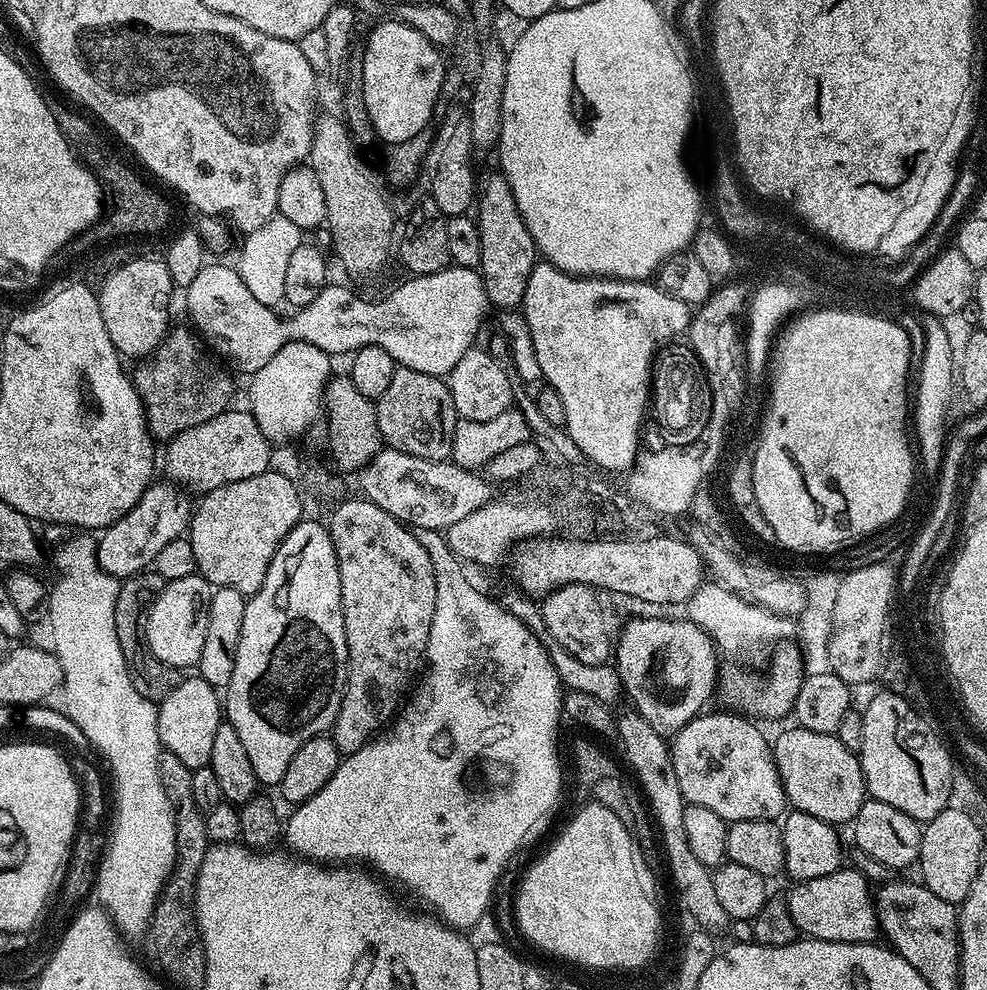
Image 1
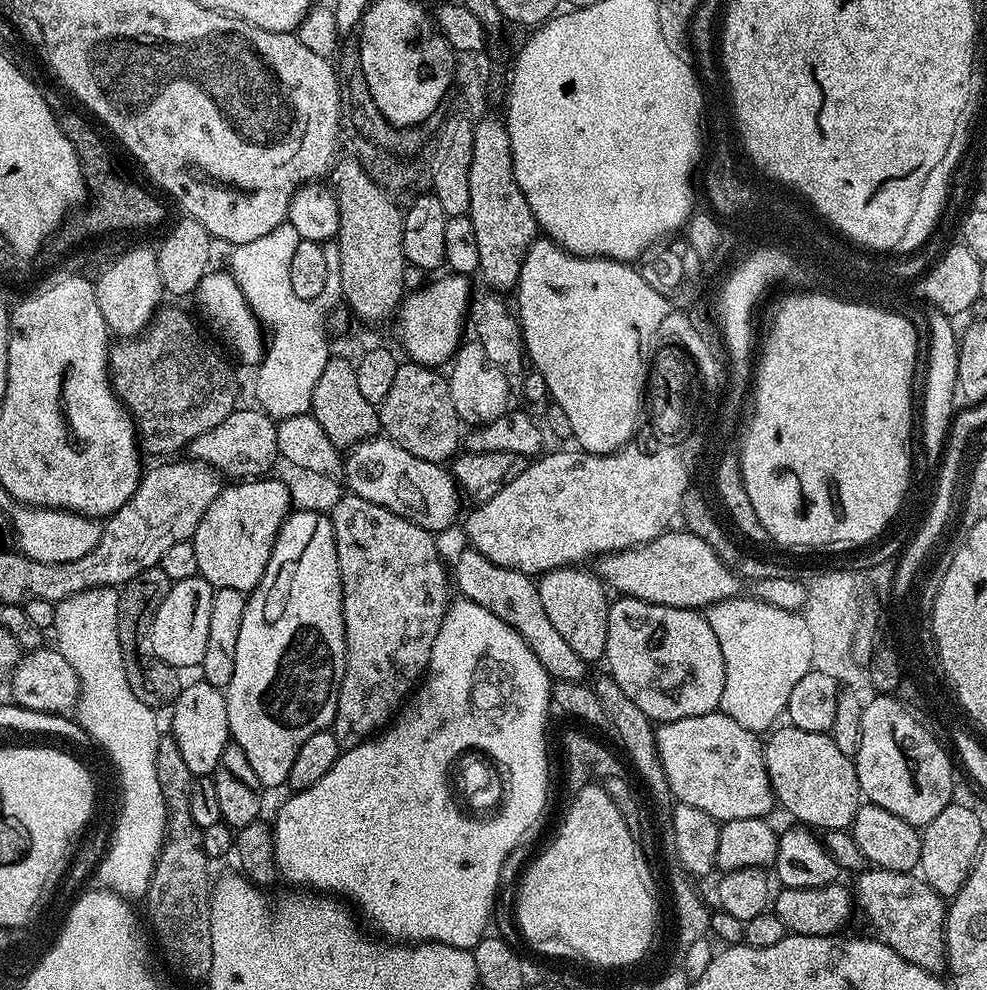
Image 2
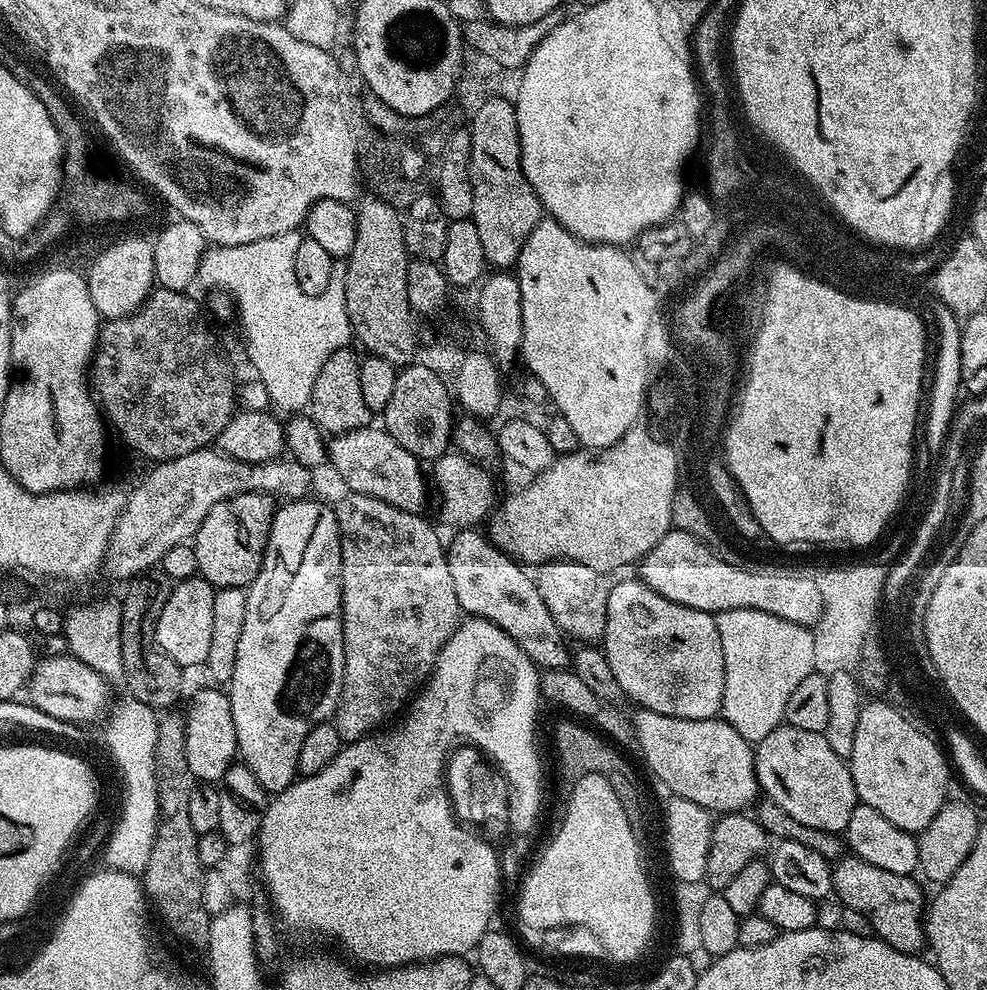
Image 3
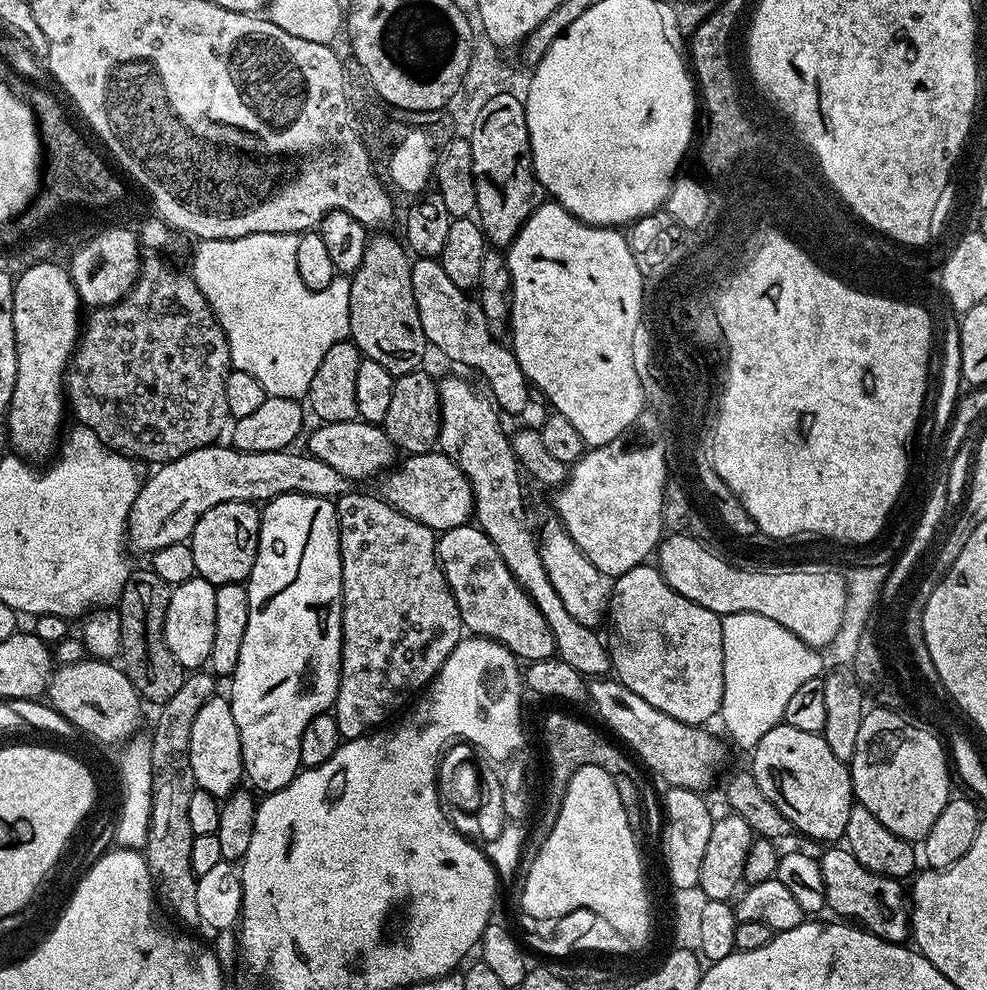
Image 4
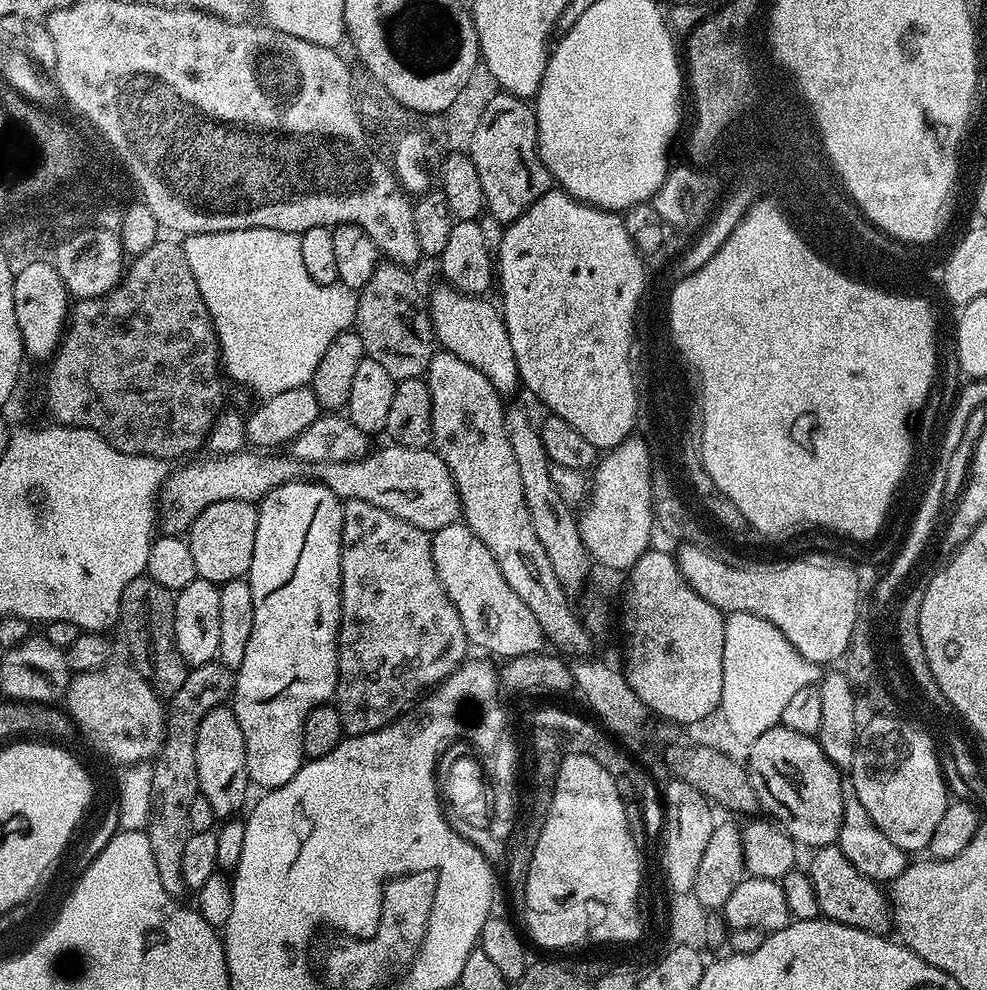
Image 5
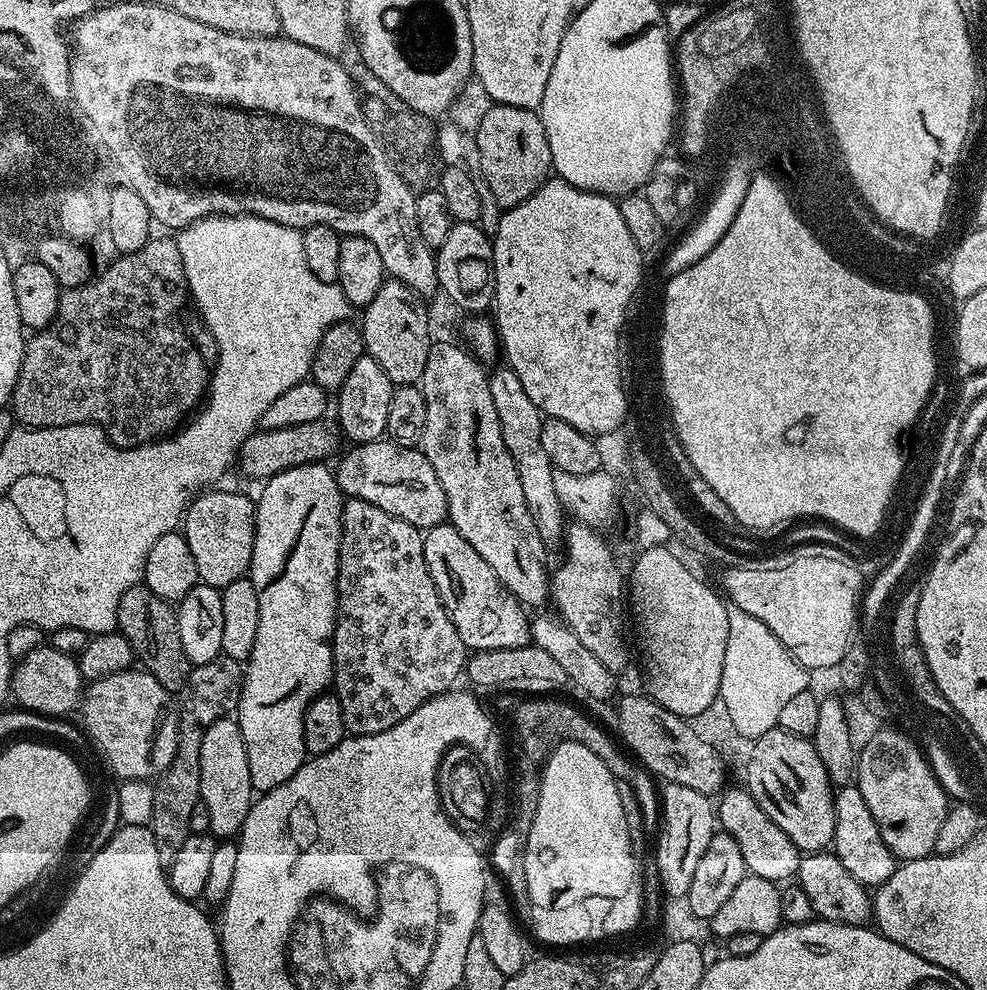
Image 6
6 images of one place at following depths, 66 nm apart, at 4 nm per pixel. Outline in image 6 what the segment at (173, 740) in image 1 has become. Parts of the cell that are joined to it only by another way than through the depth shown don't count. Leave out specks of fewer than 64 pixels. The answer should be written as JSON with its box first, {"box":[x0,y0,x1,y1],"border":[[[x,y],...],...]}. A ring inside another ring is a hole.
{"box":[198,719,254,838],"border":[[[235,719],[215,720],[202,734],[198,796],[210,814],[208,832],[213,837],[232,838],[244,827],[248,812],[254,803],[254,789],[250,782],[250,762],[246,762],[246,742]]]}

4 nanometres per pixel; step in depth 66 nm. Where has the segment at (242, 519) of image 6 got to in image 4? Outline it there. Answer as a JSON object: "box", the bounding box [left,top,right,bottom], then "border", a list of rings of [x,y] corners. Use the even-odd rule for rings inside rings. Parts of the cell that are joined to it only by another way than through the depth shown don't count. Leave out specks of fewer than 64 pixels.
{"box":[190,500,261,586],"border":[[[251,500],[210,506],[210,510],[198,518],[190,537],[196,575],[217,586],[244,584],[252,572],[258,550],[260,513],[261,509]]]}

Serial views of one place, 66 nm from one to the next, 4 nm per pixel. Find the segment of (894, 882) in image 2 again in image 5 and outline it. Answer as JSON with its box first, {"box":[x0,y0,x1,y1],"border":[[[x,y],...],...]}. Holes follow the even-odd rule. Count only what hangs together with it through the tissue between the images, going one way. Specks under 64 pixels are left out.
{"box":[806,844,892,934],"border":[[[836,844],[815,849],[811,856],[812,865],[807,865],[806,871],[812,880],[814,894],[818,894],[818,906],[823,919],[877,934],[887,933],[892,928],[889,893],[885,889],[883,892],[880,889],[883,887],[877,881],[854,870],[850,858],[846,858]]]}

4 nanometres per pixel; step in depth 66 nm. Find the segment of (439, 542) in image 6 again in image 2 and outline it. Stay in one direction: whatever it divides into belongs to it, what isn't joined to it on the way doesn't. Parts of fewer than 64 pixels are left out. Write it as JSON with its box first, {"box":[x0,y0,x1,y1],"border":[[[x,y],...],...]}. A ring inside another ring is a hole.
{"box":[454,546,590,682],"border":[[[471,546],[465,547],[465,552],[456,560],[456,576],[454,572],[454,584],[460,587],[459,595],[465,600],[478,602],[482,606],[486,606],[486,610],[490,610],[490,614],[498,614],[498,618],[502,618],[502,622],[506,622],[513,628],[518,635],[526,642],[526,646],[530,646],[530,650],[534,650],[534,654],[538,658],[538,662],[542,662],[542,666],[552,677],[553,681],[559,682],[581,682],[585,679],[590,668],[589,661],[583,660],[578,654],[574,654],[574,649],[566,642],[566,638],[562,638],[562,634],[558,634],[558,630],[554,630],[554,626],[550,626],[550,618],[546,618],[546,609],[542,607],[542,598],[536,589],[537,581],[531,576],[522,574],[513,568],[506,566],[498,566],[481,554],[477,548]]]}

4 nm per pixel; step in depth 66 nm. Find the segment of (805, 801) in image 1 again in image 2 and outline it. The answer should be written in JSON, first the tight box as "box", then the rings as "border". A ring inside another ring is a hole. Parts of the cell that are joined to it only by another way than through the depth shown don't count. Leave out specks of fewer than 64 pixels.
{"box":[763,726,862,830],"border":[[[791,726],[783,727],[777,727],[768,737],[773,736],[769,740],[765,739],[763,741],[766,774],[770,778],[775,803],[779,807],[781,804],[796,819],[793,821],[813,830],[851,829],[856,812],[862,803],[860,787],[858,786],[858,774],[856,773],[853,757],[842,754],[842,750],[838,750],[838,746],[834,746],[832,737],[827,732],[798,730]]]}

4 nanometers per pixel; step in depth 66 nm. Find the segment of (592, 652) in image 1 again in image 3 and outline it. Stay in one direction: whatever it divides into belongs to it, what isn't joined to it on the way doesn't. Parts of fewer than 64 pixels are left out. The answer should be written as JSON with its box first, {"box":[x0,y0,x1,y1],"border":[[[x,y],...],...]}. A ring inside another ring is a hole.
{"box":[534,560,610,646],"border":[[[549,560],[535,569],[534,579],[538,586],[538,594],[542,594],[542,602],[546,602],[546,610],[554,618],[565,637],[584,646],[592,646],[603,641],[606,630],[606,598],[610,587],[605,573],[590,570],[590,566],[582,566],[573,560]]]}

